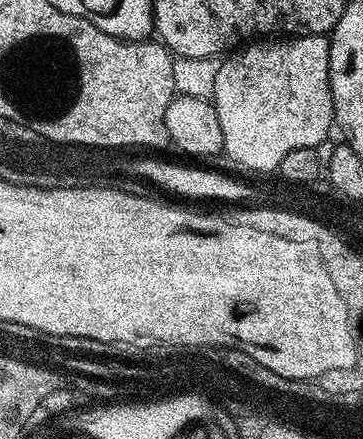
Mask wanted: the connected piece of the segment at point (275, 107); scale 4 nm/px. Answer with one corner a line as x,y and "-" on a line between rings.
291,36
270,38
262,42
266,44
254,43
239,47
221,61
212,103
216,118
220,118
220,134
224,134
222,152
250,172
274,174
290,151
317,148
331,135
330,128
332,132
335,127
330,89
330,42
326,36

